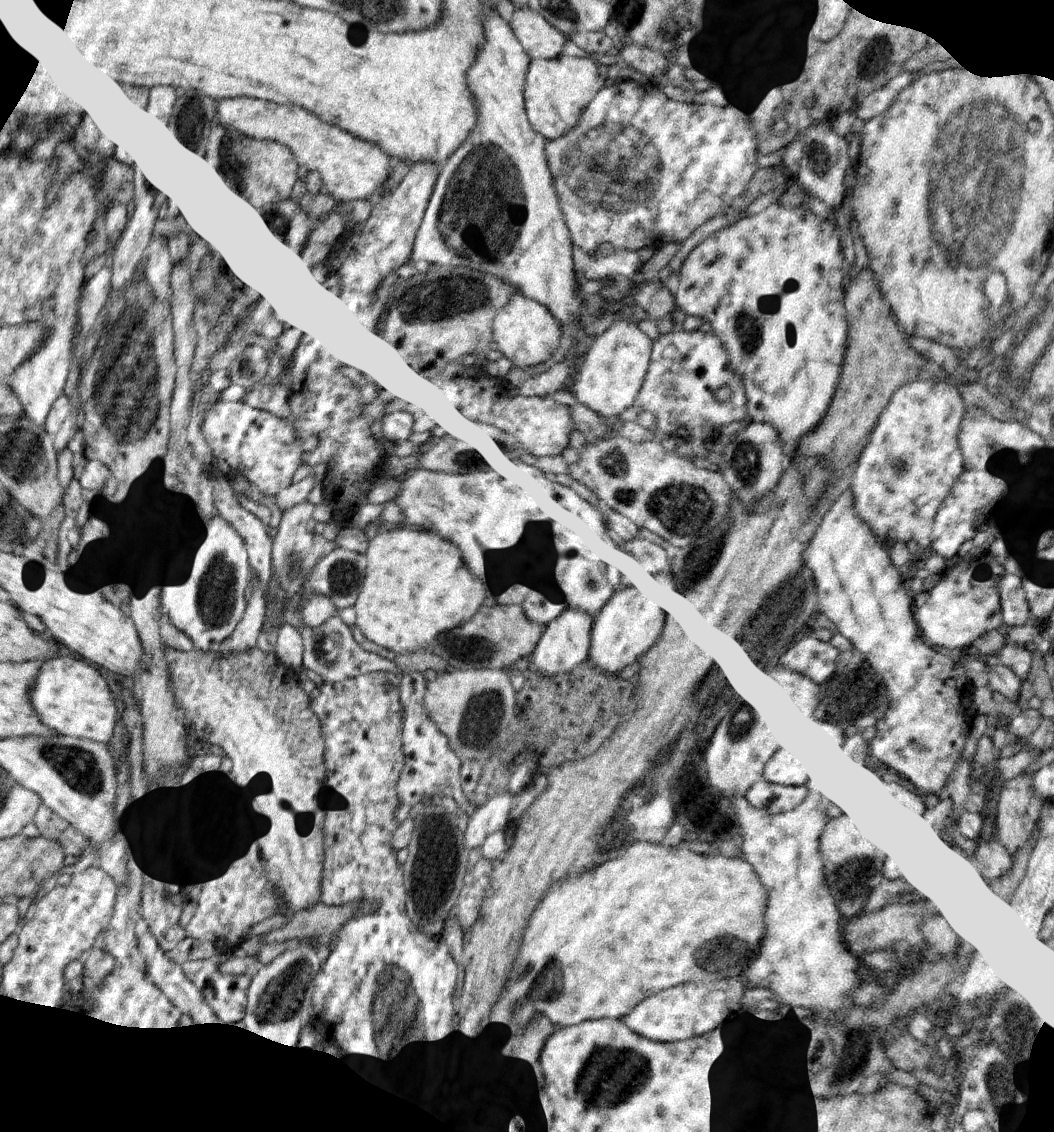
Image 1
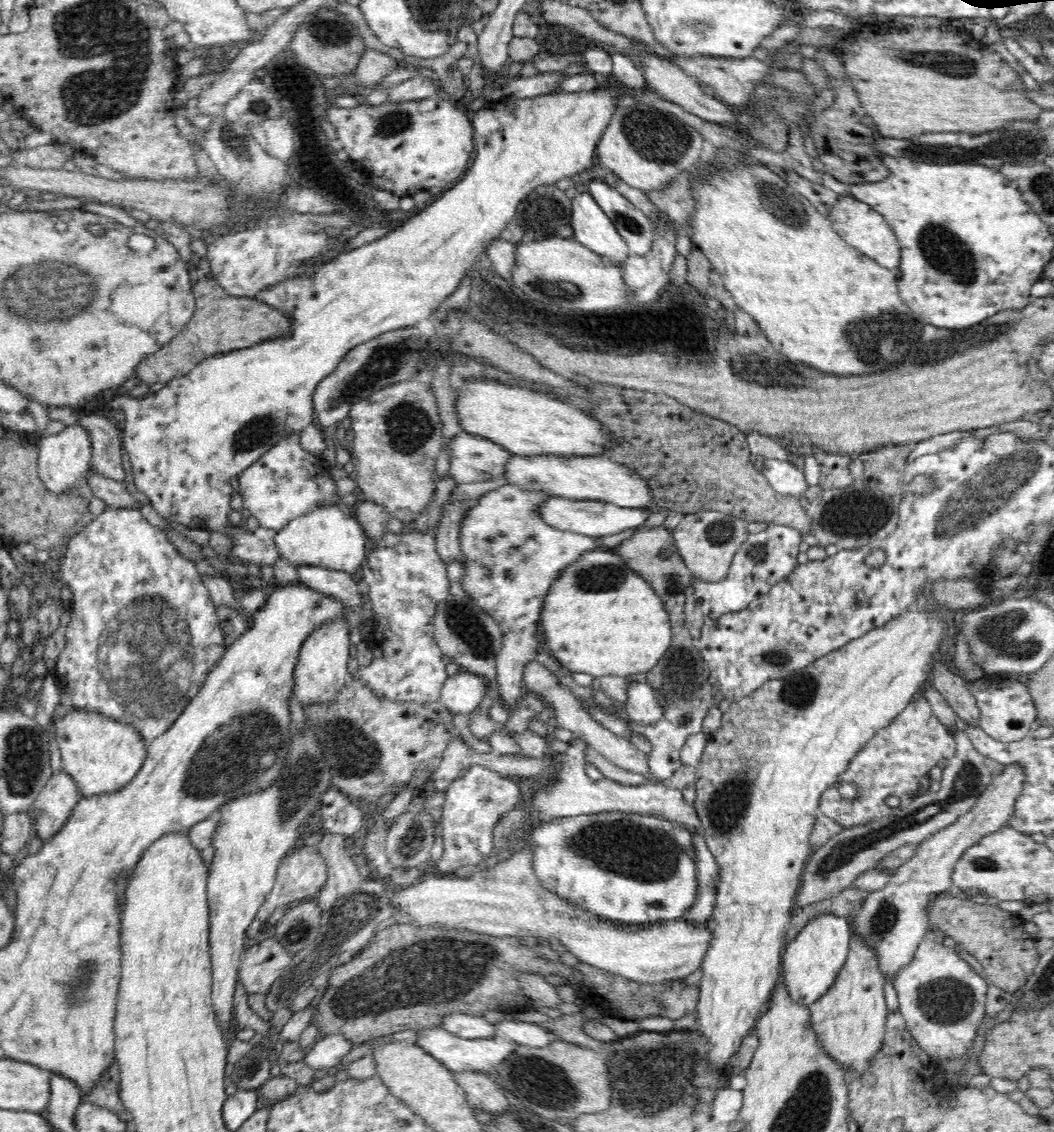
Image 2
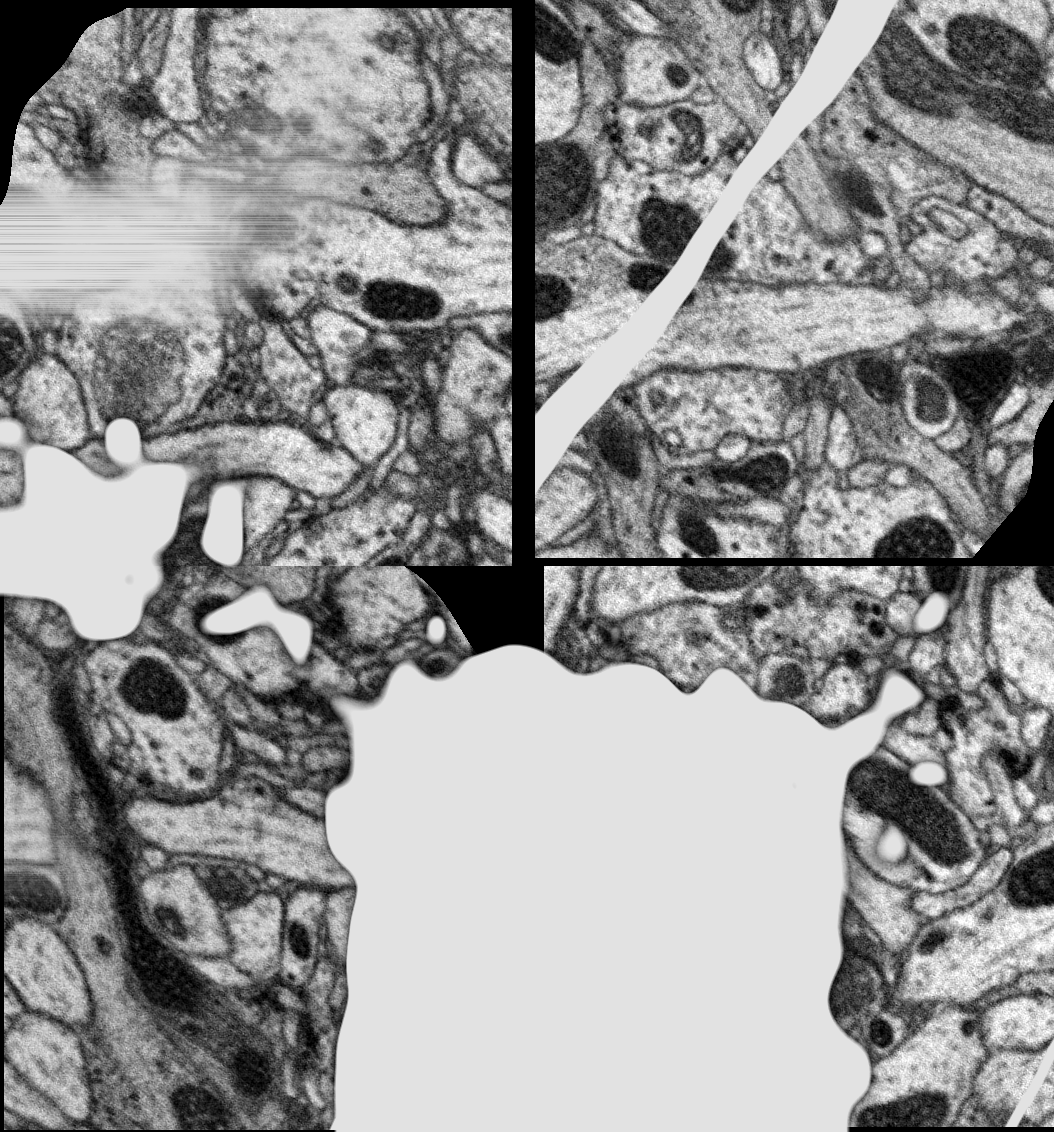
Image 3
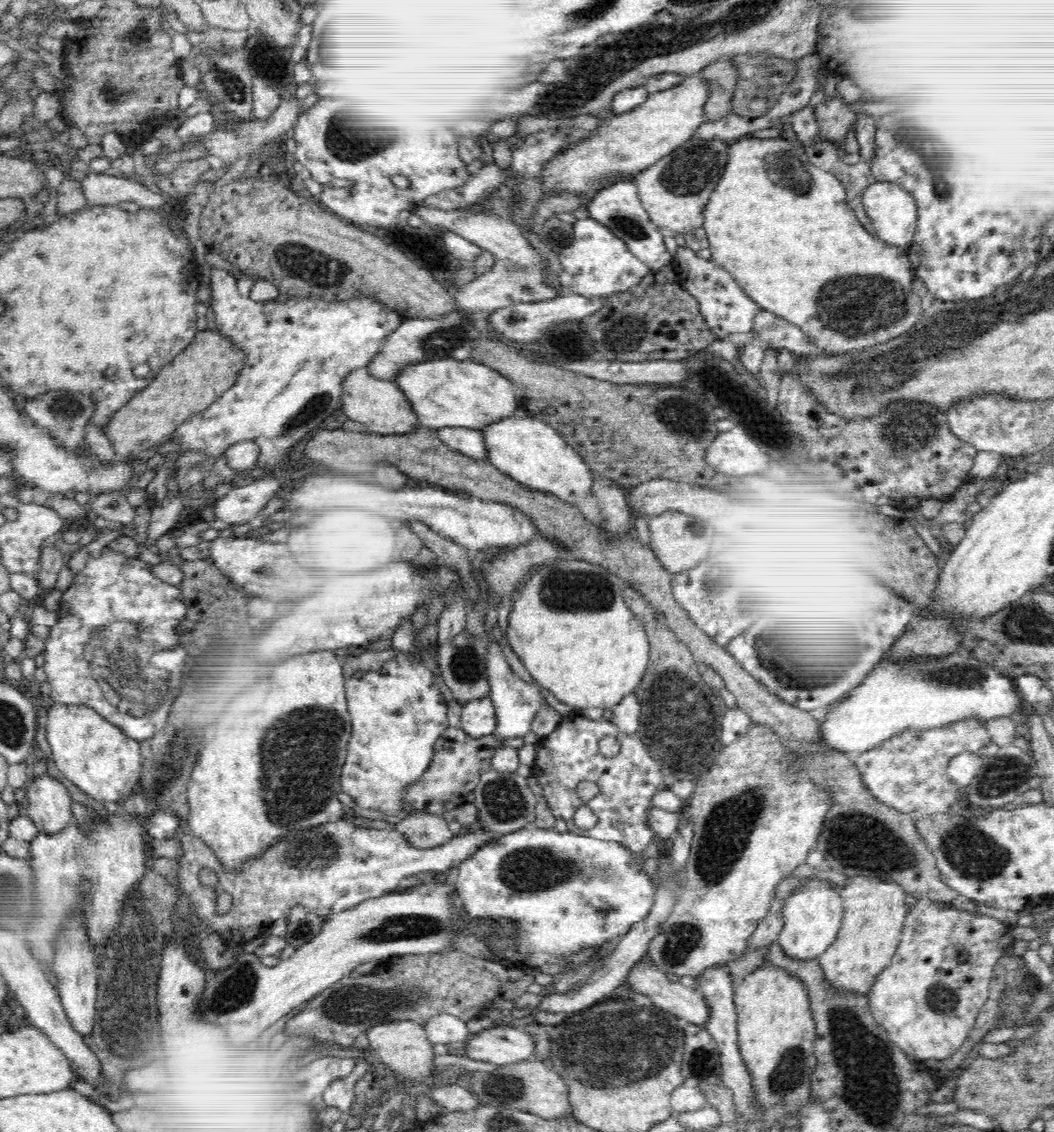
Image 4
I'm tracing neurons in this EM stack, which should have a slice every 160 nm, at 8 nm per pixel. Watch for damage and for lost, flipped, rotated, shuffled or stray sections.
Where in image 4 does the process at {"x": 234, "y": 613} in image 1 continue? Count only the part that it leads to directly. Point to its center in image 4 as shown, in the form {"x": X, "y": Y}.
{"x": 567, "y": 890}

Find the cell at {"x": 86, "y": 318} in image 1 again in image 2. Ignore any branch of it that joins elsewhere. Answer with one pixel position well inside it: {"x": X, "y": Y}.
{"x": 325, "y": 1052}

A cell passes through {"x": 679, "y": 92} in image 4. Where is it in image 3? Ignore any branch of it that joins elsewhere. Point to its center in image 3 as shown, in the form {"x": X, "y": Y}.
{"x": 251, "y": 822}

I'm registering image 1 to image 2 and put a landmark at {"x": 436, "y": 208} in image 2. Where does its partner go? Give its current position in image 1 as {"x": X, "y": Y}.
{"x": 896, "y": 600}

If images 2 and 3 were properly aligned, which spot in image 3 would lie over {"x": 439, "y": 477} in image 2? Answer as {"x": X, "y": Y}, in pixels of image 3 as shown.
{"x": 477, "y": 448}

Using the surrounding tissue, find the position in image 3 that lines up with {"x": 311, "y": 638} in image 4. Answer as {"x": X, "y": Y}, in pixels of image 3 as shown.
{"x": 278, "y": 468}

